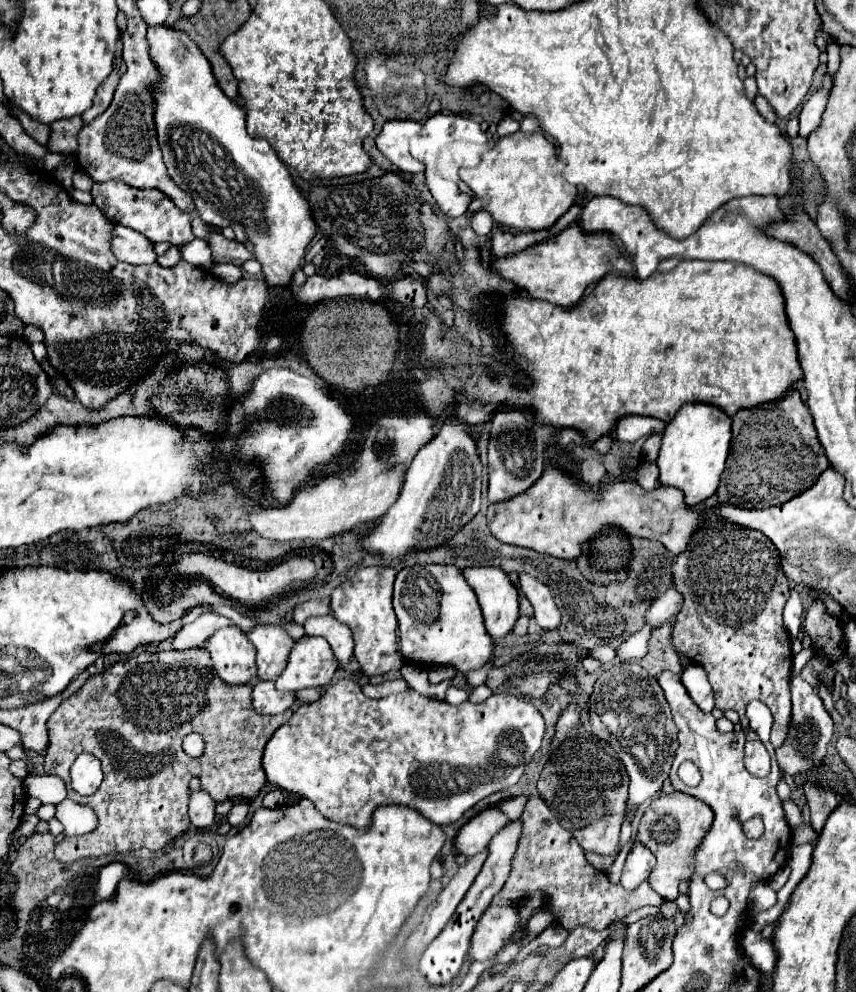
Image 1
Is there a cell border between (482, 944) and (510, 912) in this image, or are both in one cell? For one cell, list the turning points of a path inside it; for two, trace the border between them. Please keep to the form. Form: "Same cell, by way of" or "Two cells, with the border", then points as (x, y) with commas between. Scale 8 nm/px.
Same cell, by way of (488, 937)

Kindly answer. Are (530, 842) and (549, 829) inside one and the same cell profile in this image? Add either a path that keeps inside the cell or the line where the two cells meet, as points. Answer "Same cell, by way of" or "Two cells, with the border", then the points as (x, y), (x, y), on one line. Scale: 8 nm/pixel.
Same cell, by way of (540, 836)

